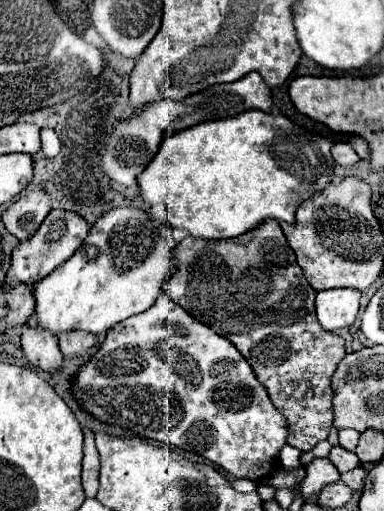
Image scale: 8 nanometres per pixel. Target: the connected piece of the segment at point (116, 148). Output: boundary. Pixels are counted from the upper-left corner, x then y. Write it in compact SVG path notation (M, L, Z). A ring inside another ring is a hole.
M251 71L249 75L245 75L243 79L239 79L235 83L223 83L223 85L207 87L199 93L193 93L191 97L185 97L183 101L167 101L167 99L153 101L153 103L141 107L141 111L133 113L129 119L117 119L115 121L113 131L107 137L99 167L103 169L103 175L109 177L111 181L117 181L125 187L135 187L139 173L159 153L161 143L165 141L165 131L179 133L183 129L199 125L203 121L233 117L233 115L239 115L247 109L269 111L271 103L273 103L271 89L265 85L261 75L255 71Z

